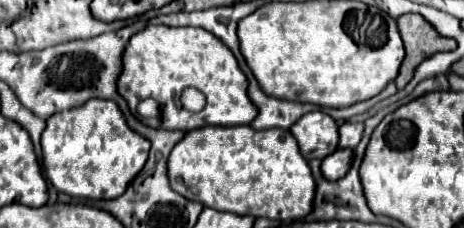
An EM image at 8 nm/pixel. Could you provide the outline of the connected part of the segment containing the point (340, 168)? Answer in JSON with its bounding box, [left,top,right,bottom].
[323,149,353,179]

